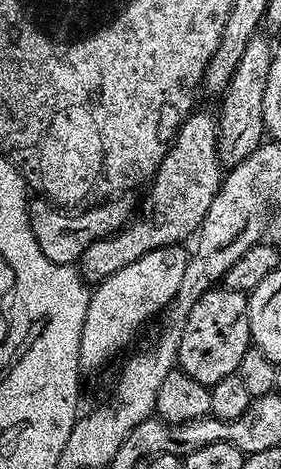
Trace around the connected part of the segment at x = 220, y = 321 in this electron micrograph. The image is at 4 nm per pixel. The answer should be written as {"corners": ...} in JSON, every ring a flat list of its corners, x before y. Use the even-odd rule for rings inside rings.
{"corners":[[213,287,193,303,189,317,185,319,185,331,181,331,177,365,197,379,197,383,210,387,230,373,238,373,241,355,252,348,247,298,246,293]]}

